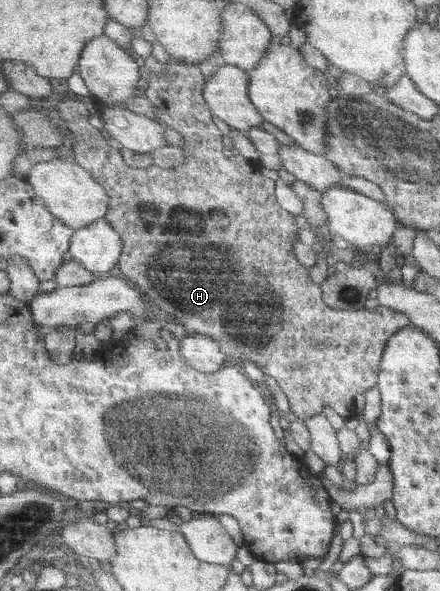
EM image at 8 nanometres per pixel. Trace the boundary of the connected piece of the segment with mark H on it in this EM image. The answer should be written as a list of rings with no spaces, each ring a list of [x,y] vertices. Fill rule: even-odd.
[[[178,61],[169,62],[166,64],[166,70],[163,75],[150,72],[147,81],[148,87],[145,89],[144,95],[157,108],[157,116],[159,116],[160,122],[183,136],[185,143],[181,148],[186,152],[186,162],[179,168],[165,169],[155,164],[145,169],[129,166],[124,161],[119,149],[104,144],[99,132],[91,132],[89,114],[93,112],[90,110],[90,105],[86,99],[75,97],[75,100],[69,100],[69,102],[56,105],[59,120],[63,121],[64,126],[67,127],[66,134],[72,141],[75,162],[84,166],[88,171],[91,171],[94,178],[106,188],[107,194],[110,196],[110,209],[105,218],[107,218],[107,222],[110,222],[111,226],[122,236],[124,249],[122,258],[119,260],[119,268],[122,276],[127,278],[131,284],[134,284],[146,297],[149,296],[149,300],[155,306],[159,306],[161,310],[173,314],[175,318],[179,318],[179,322],[183,320],[183,324],[193,330],[193,332],[188,330],[188,334],[197,334],[199,332],[199,334],[217,340],[221,350],[227,356],[235,356],[235,358],[243,358],[243,360],[249,358],[265,374],[275,378],[277,385],[281,386],[283,393],[286,394],[291,411],[298,419],[305,421],[308,418],[323,413],[325,405],[331,406],[331,408],[334,408],[346,419],[351,416],[357,416],[355,405],[356,396],[358,394],[365,394],[370,388],[378,386],[383,355],[386,352],[390,338],[402,328],[412,325],[411,319],[406,314],[383,305],[379,305],[373,310],[363,308],[361,310],[350,311],[331,308],[325,302],[321,284],[316,284],[311,280],[307,271],[308,268],[302,262],[299,262],[297,256],[293,254],[296,242],[300,240],[300,228],[297,226],[295,216],[279,206],[279,202],[277,202],[277,198],[275,197],[275,181],[267,178],[262,173],[261,166],[258,163],[244,158],[235,152],[227,153],[223,149],[223,134],[215,126],[215,122],[213,122],[214,114],[210,110],[204,94],[204,86],[206,85],[205,76],[201,74],[197,63],[195,65],[189,65]]]

